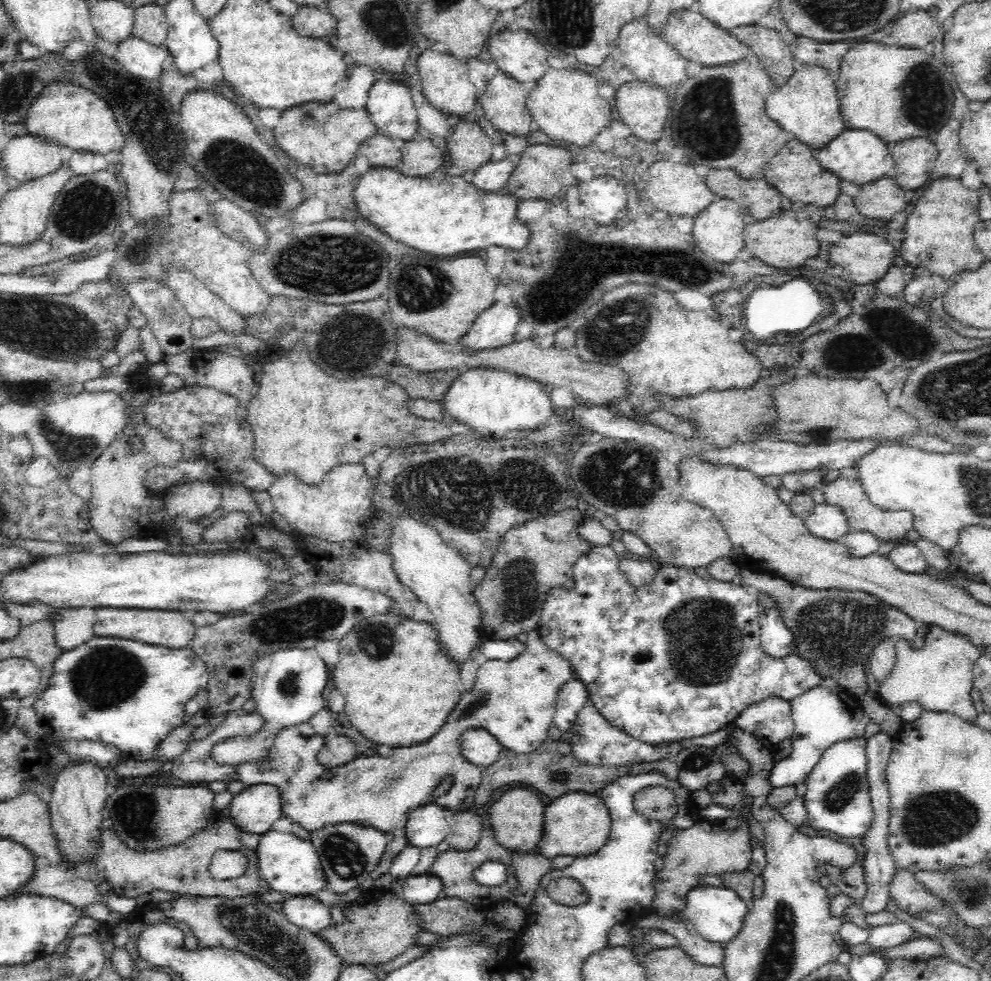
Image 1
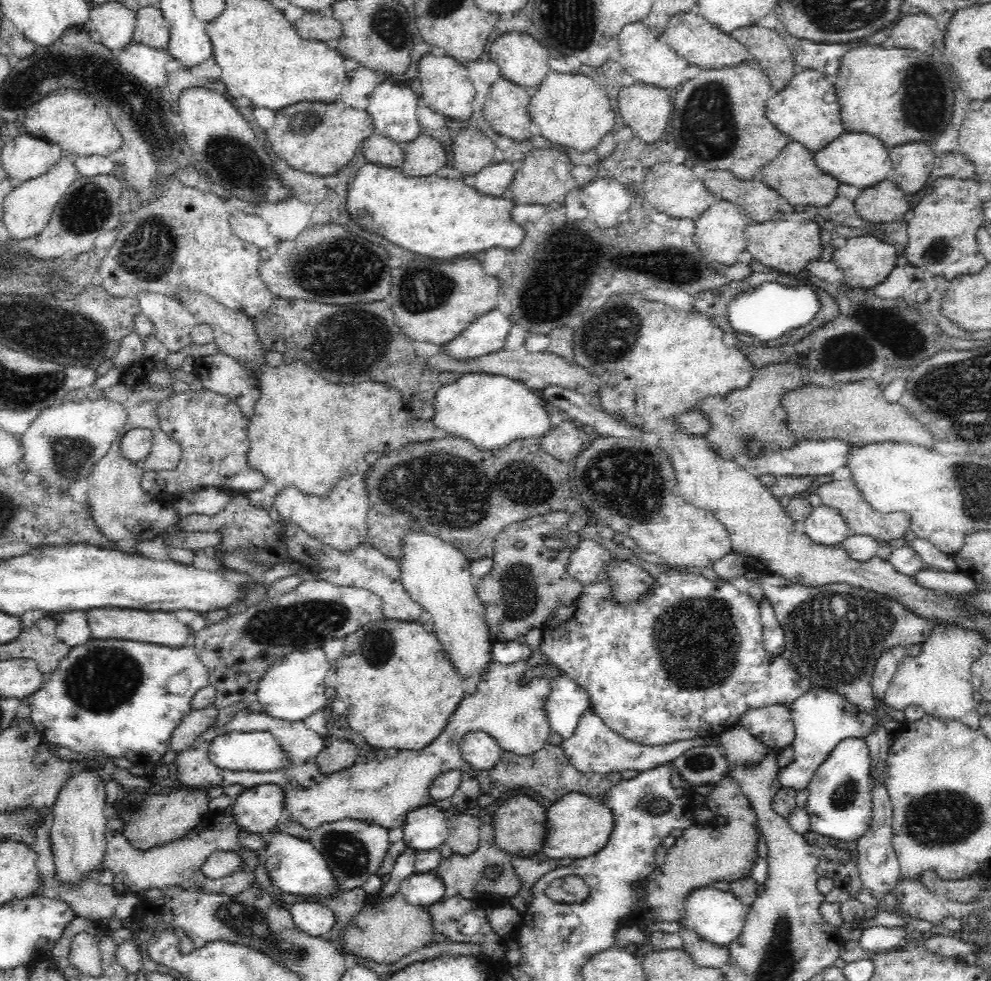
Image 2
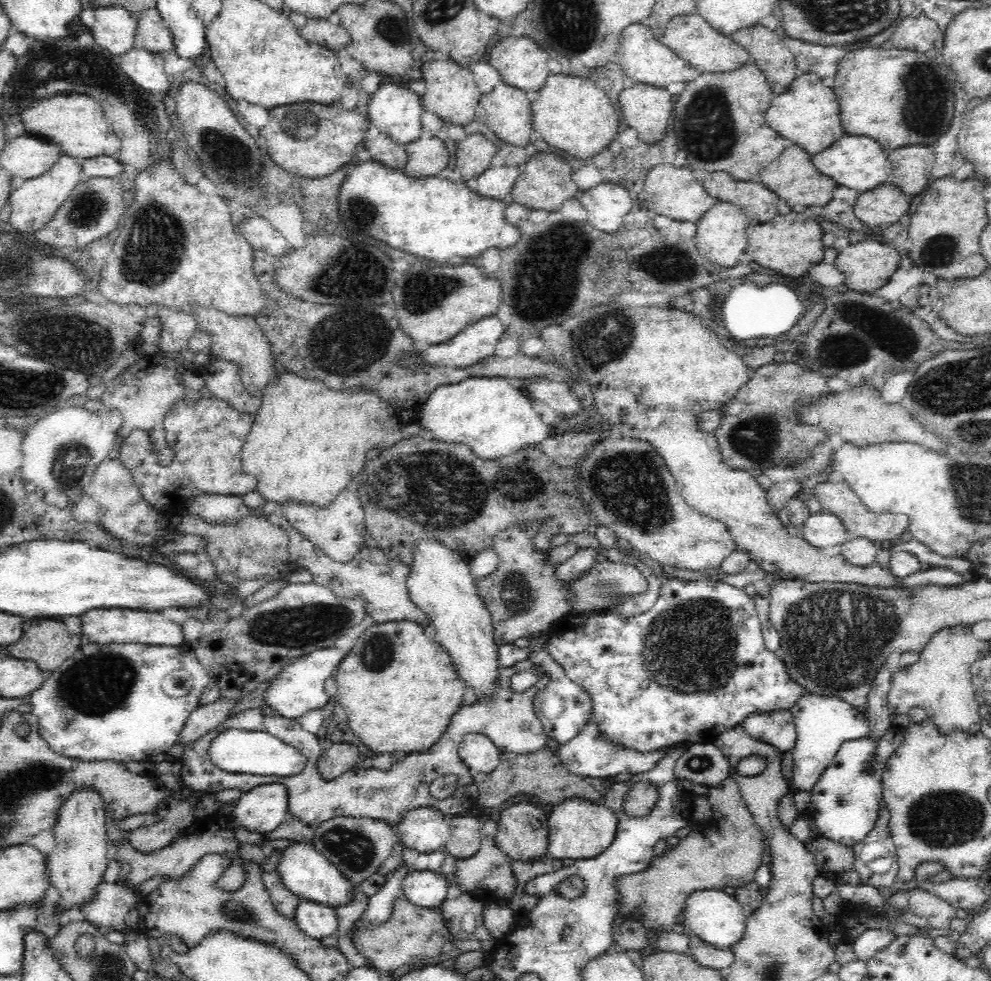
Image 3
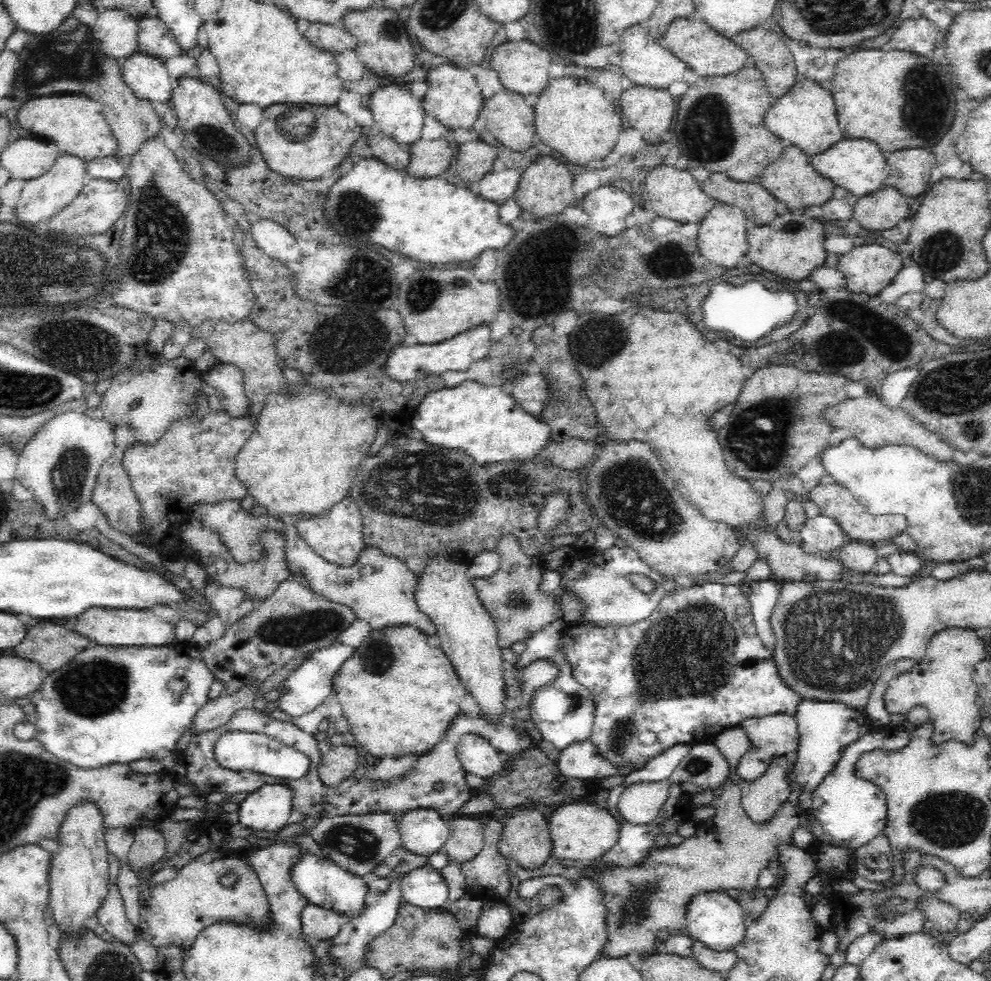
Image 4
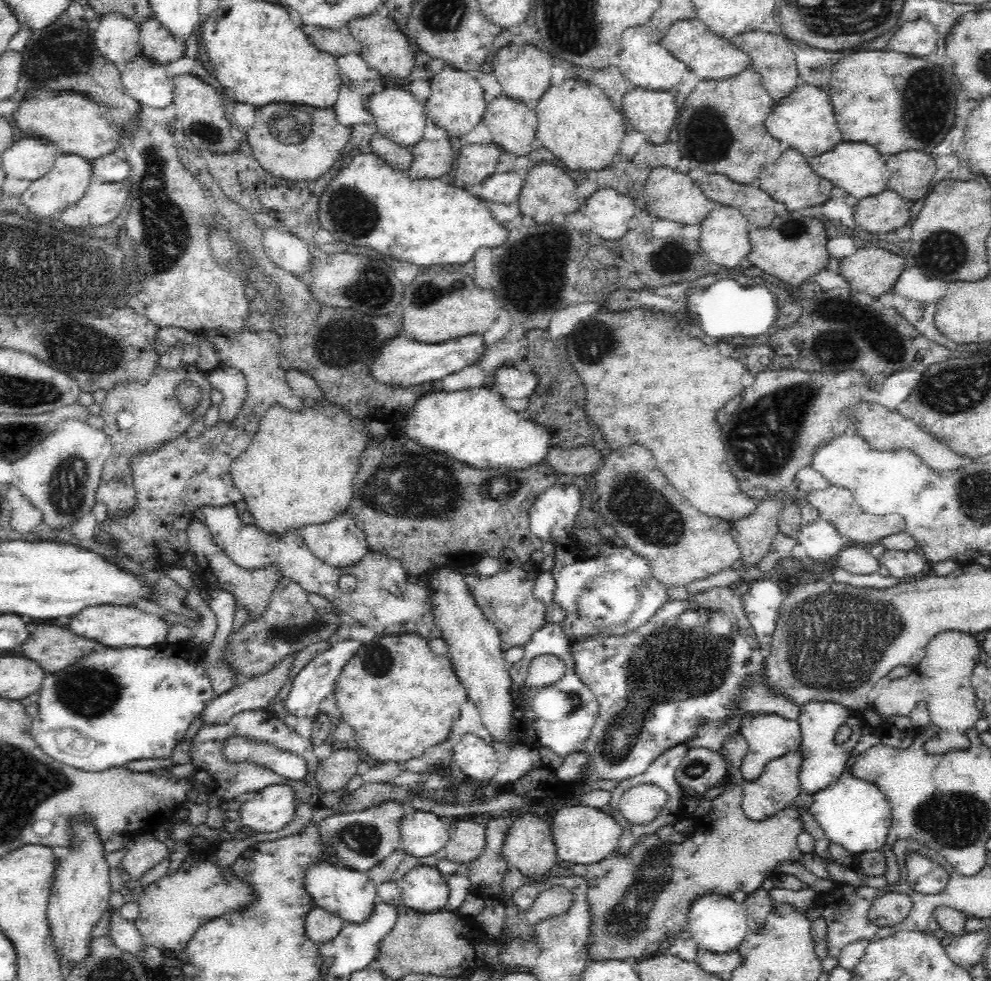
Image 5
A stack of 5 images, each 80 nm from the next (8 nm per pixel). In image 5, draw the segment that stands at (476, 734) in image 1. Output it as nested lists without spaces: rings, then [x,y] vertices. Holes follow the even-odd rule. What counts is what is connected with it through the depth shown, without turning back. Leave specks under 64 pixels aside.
[[[470,733],[460,738],[458,744],[453,746],[452,753],[454,763],[473,782],[489,782],[500,766],[493,743]]]

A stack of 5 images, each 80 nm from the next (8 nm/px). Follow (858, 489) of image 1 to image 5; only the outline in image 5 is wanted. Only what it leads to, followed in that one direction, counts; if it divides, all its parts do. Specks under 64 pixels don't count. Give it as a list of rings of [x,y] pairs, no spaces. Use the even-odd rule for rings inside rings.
[[[828,486],[824,490],[815,489],[807,495],[807,503],[818,510],[819,518],[830,521],[848,544],[865,546],[868,543],[876,543],[880,538],[886,538],[890,534],[905,532],[906,526],[902,515],[888,514],[876,516],[866,514],[852,494],[846,488]]]

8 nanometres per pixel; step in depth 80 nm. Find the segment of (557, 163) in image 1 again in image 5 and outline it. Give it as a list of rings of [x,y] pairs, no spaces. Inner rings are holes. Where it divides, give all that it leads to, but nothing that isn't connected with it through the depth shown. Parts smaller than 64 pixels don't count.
[[[540,163],[534,165],[528,174],[524,175],[524,184],[519,192],[517,201],[524,219],[532,219],[538,224],[546,224],[558,219],[565,219],[568,215],[578,212],[582,207],[576,194],[576,182],[570,180],[560,167],[552,166],[552,163]]]

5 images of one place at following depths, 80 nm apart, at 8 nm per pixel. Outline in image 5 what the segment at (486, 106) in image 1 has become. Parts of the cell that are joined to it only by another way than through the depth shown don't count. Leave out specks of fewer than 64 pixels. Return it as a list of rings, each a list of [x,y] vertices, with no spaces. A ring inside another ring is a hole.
[[[502,96],[487,103],[484,120],[492,138],[492,144],[514,156],[524,156],[533,150],[532,141],[537,138],[538,117],[520,101]]]

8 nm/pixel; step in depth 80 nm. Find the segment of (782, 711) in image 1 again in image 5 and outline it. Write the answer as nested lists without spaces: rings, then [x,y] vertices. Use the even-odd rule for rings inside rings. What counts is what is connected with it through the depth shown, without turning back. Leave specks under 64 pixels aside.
[[[780,715],[746,716],[741,722],[740,733],[746,744],[746,753],[741,764],[741,773],[746,780],[758,778],[770,760],[784,756],[788,752],[798,751],[801,745],[799,721],[790,720]]]

